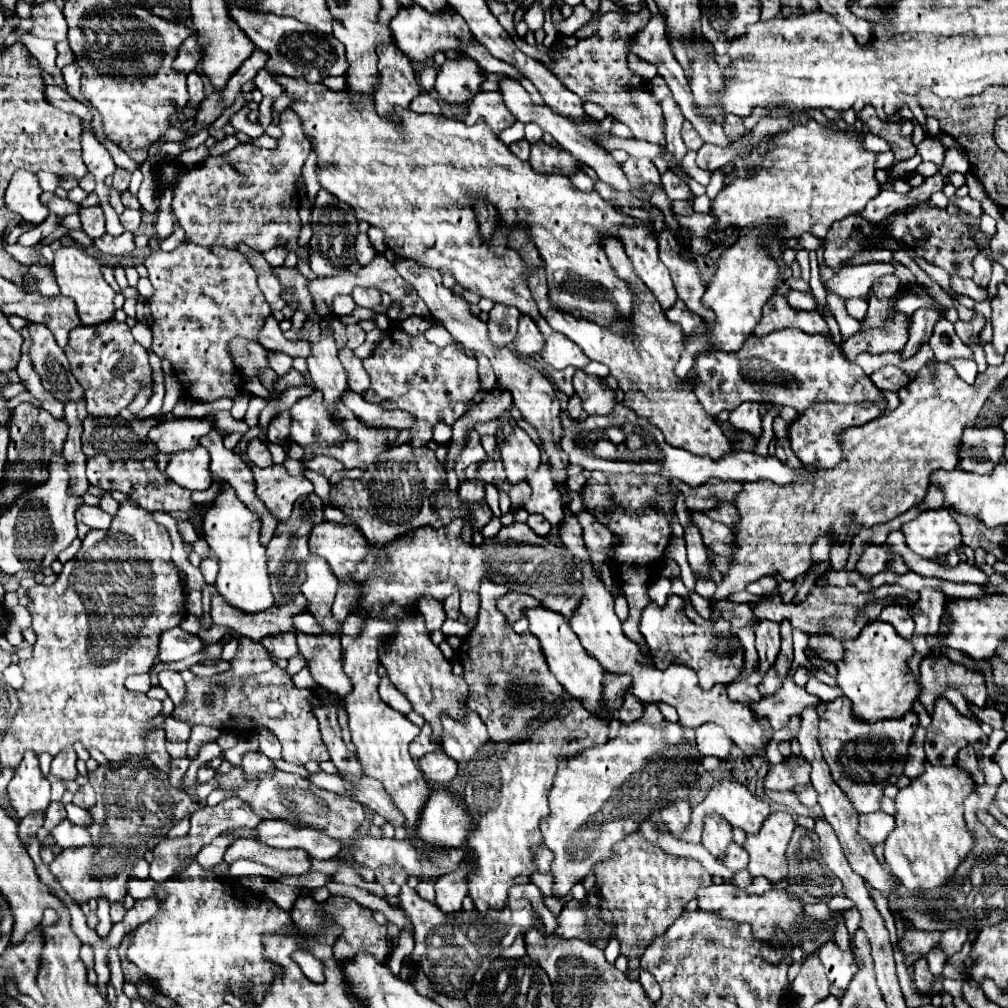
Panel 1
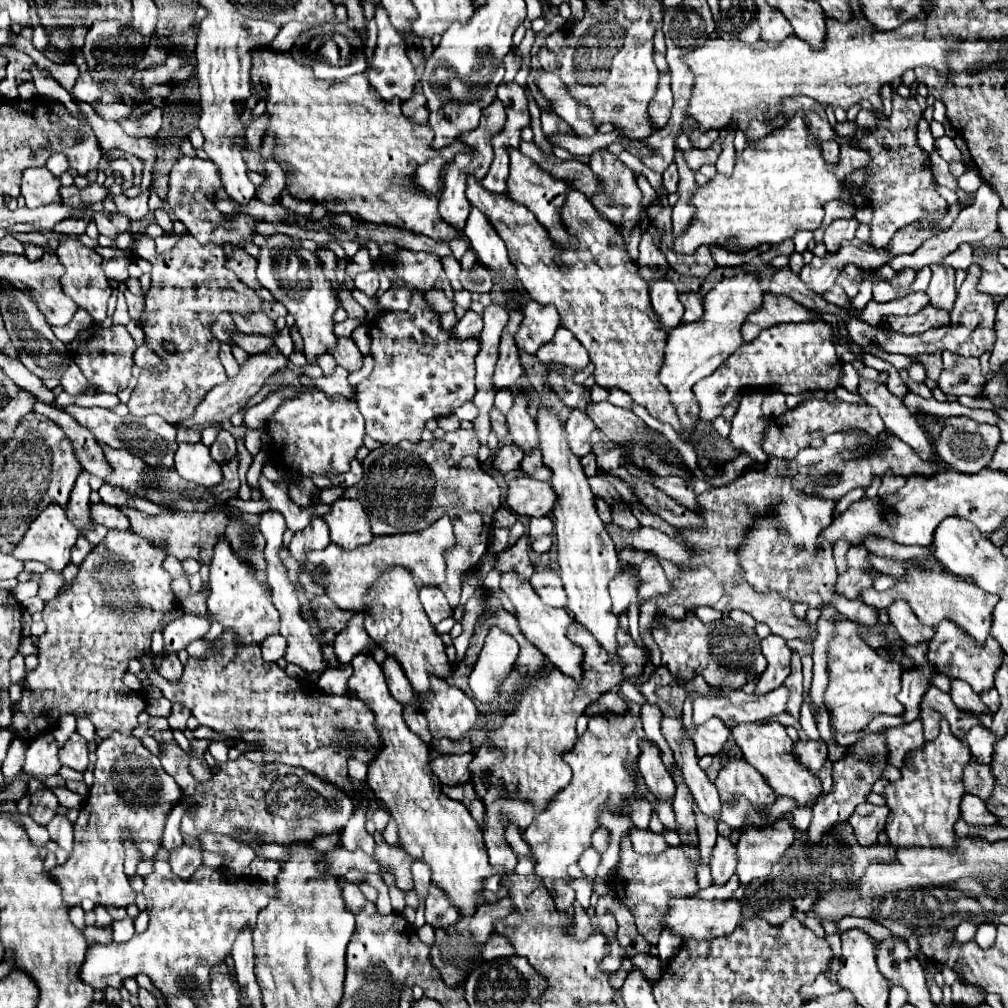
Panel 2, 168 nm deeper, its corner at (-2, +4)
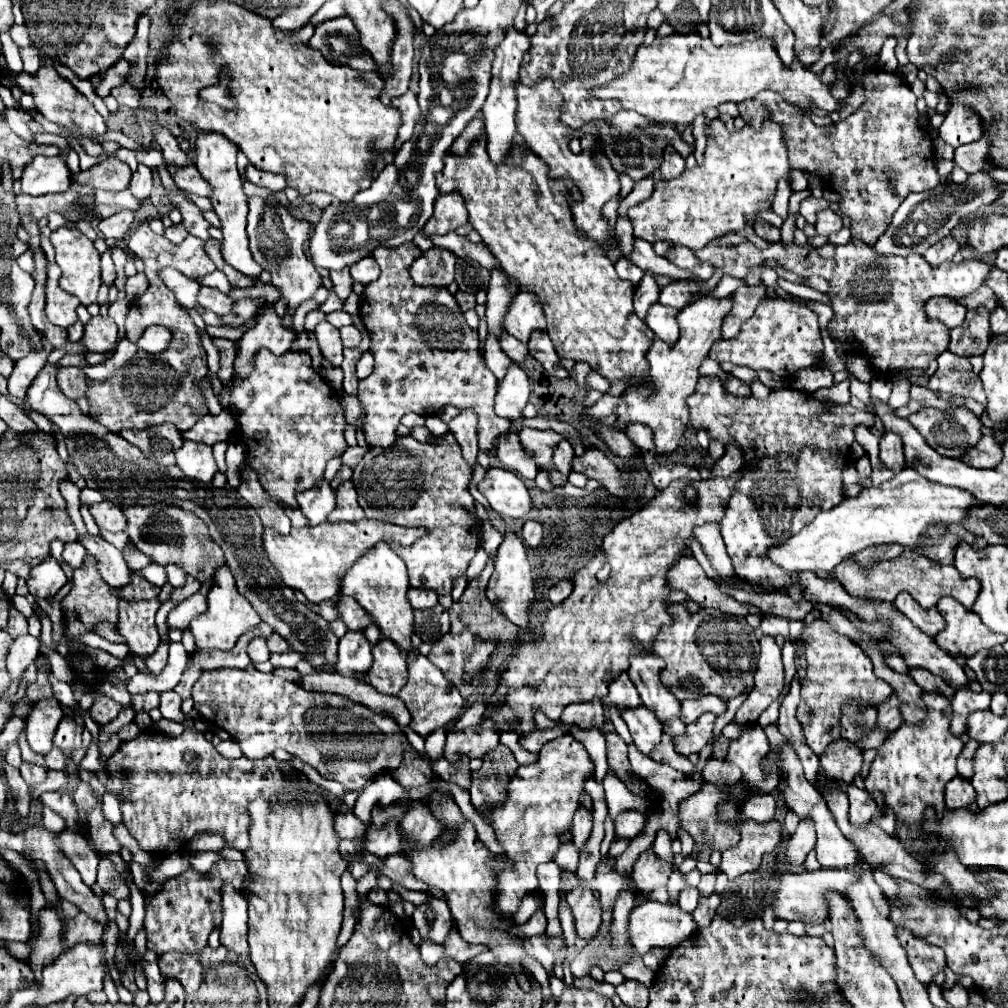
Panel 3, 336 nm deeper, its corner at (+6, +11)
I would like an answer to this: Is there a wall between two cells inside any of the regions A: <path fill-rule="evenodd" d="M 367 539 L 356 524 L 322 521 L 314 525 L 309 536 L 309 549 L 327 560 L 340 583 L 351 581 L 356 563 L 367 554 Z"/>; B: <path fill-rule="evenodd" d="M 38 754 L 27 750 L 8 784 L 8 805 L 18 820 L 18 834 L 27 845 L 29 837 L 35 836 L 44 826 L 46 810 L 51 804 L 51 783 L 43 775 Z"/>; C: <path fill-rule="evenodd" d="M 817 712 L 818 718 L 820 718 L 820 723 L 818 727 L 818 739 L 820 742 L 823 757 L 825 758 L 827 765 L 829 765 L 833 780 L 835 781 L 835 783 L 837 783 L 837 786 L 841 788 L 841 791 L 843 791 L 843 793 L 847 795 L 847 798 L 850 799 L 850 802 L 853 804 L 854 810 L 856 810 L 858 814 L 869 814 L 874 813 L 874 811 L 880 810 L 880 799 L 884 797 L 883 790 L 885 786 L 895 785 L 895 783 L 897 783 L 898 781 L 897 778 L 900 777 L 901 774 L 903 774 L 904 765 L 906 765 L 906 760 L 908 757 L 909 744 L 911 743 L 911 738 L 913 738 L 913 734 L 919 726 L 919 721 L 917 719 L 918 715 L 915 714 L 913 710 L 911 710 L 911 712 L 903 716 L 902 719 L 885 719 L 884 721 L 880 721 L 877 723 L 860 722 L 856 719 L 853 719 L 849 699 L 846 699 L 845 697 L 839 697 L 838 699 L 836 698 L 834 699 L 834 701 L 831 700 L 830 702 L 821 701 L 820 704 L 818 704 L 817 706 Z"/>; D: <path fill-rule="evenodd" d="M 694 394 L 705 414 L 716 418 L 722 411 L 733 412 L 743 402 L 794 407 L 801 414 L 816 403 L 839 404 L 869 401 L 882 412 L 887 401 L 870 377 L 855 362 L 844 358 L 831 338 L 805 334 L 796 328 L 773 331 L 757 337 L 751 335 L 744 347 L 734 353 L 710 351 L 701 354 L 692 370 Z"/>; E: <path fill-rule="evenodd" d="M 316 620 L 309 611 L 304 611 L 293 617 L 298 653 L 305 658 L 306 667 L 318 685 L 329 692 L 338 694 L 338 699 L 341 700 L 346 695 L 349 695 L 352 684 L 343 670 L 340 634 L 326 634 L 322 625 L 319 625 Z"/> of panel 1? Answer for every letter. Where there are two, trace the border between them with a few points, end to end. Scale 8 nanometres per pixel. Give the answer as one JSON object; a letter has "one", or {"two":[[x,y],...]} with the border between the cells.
{"A":"one","B":{"two":[[45,810],[26,814],[18,820]]},"C":"one","D":"one","E":{"two":[[296,630],[299,629],[309,634],[325,633]]}}

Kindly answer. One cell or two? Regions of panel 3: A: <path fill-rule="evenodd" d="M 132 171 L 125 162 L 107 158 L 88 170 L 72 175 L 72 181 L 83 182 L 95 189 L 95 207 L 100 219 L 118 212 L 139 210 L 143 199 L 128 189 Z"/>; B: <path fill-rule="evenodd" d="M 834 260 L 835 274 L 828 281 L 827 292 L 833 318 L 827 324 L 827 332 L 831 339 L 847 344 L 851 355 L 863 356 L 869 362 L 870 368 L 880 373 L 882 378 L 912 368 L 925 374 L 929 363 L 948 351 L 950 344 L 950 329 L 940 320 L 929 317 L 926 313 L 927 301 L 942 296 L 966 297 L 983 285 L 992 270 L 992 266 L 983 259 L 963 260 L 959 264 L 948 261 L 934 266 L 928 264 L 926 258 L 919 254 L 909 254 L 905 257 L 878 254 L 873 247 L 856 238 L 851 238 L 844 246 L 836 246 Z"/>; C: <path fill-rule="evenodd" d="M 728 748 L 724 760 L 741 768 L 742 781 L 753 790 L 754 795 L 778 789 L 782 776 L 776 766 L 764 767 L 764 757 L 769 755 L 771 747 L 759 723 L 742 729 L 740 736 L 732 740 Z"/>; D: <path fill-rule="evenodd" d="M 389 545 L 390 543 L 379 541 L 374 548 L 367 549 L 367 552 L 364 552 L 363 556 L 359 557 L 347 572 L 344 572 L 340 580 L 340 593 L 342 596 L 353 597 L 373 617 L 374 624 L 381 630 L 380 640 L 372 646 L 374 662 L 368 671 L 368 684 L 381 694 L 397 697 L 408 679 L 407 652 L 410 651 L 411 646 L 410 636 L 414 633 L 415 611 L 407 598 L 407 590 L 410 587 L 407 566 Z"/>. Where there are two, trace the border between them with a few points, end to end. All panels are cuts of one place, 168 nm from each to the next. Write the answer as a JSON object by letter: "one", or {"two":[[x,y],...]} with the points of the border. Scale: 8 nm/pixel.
{"A":{"two":[[127,189],[111,190],[95,190]]},"B":"one","C":"one","D":{"two":[[382,636],[388,637],[406,652]]}}

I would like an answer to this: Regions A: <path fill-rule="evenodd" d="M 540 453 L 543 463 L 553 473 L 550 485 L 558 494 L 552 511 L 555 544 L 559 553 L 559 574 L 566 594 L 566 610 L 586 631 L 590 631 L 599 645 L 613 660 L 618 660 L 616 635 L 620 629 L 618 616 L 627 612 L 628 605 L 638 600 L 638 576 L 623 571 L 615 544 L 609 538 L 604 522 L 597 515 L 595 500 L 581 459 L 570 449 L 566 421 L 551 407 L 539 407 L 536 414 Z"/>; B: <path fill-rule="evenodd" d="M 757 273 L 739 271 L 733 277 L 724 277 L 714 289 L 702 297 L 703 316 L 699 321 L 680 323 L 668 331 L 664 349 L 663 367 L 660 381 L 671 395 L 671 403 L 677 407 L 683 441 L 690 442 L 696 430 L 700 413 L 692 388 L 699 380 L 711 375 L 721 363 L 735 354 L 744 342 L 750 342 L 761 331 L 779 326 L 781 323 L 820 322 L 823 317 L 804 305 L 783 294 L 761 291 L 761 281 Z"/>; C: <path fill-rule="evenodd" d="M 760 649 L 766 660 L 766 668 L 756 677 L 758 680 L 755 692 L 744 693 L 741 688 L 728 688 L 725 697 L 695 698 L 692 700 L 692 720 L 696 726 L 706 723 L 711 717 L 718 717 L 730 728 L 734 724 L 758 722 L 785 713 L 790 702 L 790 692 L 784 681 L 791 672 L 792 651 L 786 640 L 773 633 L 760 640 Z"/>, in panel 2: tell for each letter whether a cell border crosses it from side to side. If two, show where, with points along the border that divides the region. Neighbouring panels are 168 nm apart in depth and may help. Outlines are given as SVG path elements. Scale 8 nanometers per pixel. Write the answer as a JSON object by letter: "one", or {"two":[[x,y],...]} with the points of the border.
{"A":{"two":[[622,571],[607,586],[611,599],[611,608],[618,615]]},"B":{"two":[[764,293],[761,308],[752,313],[741,325],[742,339],[744,341]]},"C":{"two":[[783,684],[765,693],[754,692]]}}

